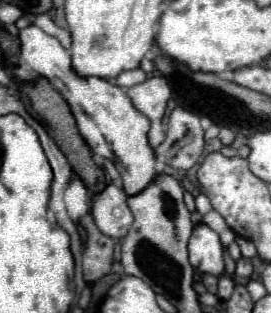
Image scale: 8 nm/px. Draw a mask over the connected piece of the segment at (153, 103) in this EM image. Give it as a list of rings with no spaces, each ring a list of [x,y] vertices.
[[[149,77],[145,83],[139,83],[127,91],[133,107],[151,119],[149,129],[149,145],[155,149],[163,139],[163,115],[167,101],[171,97],[171,89],[165,81],[165,77]]]

